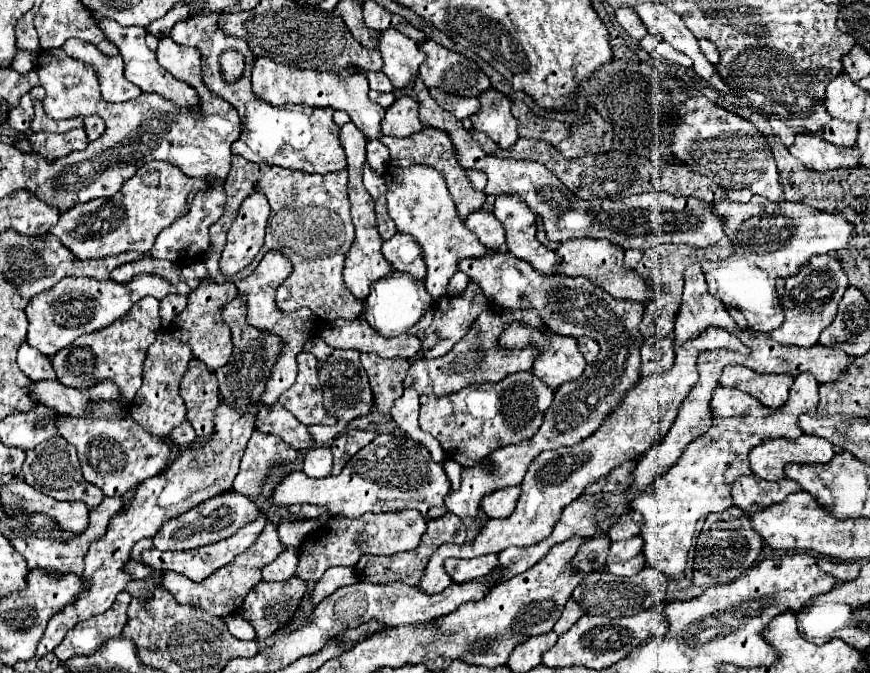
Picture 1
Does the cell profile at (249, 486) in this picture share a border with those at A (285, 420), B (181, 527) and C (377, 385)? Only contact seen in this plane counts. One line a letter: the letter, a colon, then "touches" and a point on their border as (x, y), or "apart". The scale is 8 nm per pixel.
A: touches (280, 437)
B: touches (244, 495)
C: apart

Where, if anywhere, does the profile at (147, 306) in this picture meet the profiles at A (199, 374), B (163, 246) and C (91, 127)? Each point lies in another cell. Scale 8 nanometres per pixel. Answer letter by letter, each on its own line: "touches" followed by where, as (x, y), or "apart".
A: apart
B: apart
C: apart

